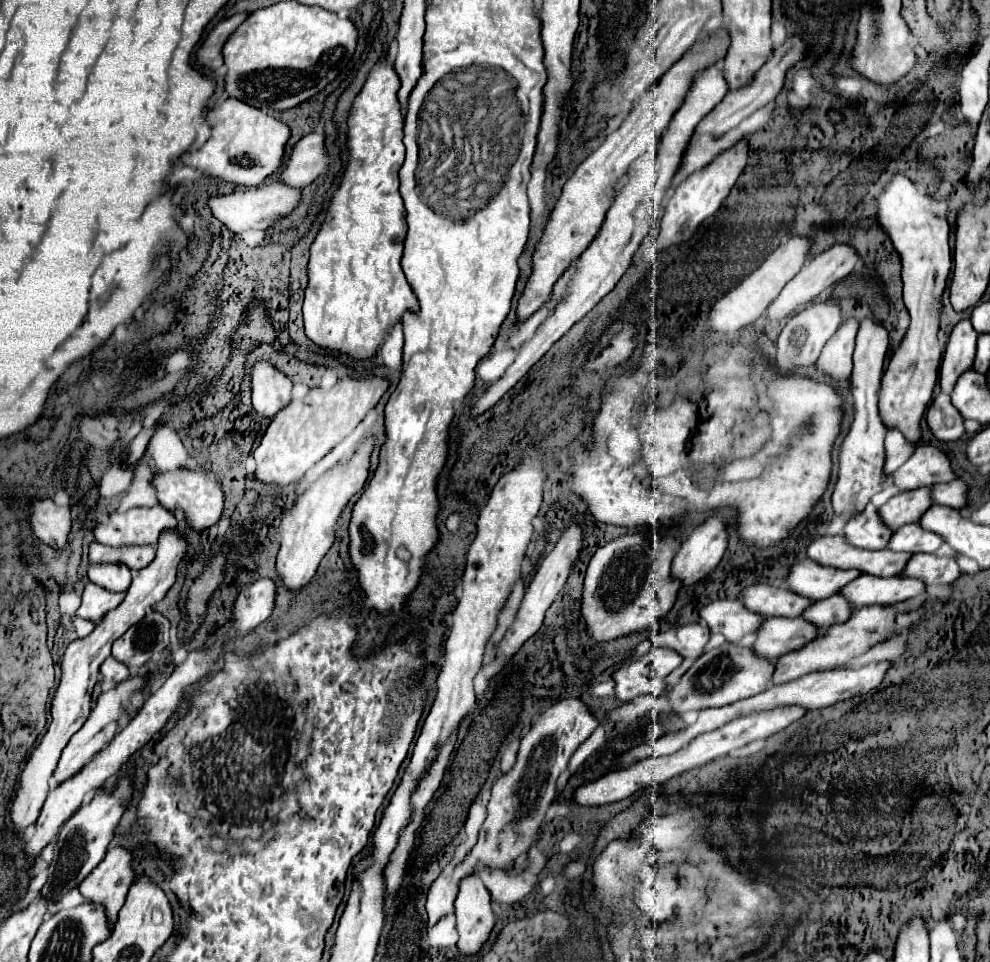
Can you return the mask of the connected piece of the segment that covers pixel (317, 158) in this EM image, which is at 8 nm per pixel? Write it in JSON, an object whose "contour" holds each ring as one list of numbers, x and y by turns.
{"contour":[[309,133,295,143,285,167,279,173,279,181,287,187,303,189,315,181,327,169,327,165,329,161,323,147,323,135]]}

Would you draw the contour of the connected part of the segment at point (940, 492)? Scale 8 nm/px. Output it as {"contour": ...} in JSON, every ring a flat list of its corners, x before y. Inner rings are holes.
{"contour":[[955,479,949,483,939,483,939,485,933,485,931,489,933,489,933,493,931,493,933,501,939,505,947,505,953,509,963,509,969,505,967,483,961,479]]}

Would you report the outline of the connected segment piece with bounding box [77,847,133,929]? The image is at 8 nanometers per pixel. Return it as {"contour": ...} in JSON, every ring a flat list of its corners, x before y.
{"contour":[[111,847,105,859,91,871,87,879,79,883,79,893,85,901,105,907,109,929,115,927,117,913,125,903,129,885,133,883,131,853,123,847]]}

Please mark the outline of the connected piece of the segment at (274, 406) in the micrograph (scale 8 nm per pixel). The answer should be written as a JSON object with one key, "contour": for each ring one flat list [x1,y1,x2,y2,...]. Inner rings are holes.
{"contour":[[257,361,251,369,251,399,263,417,275,417,291,401,293,383,269,361]]}

